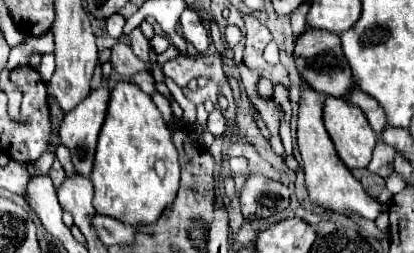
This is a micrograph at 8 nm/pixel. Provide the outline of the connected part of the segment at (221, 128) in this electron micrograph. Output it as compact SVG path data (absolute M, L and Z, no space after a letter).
M214 109L209 115L205 129L213 135L213 137L223 137L227 131L227 119L222 115L221 111Z

